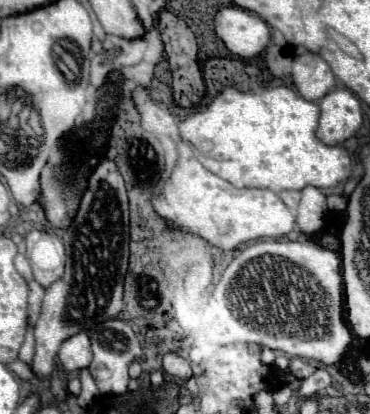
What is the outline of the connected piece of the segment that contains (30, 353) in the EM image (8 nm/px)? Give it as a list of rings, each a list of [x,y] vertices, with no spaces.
[[[28,327],[28,331],[26,331],[26,341],[24,341],[24,345],[20,347],[18,359],[22,359],[24,363],[32,363],[32,357],[34,357],[34,331],[32,331],[32,327]]]

